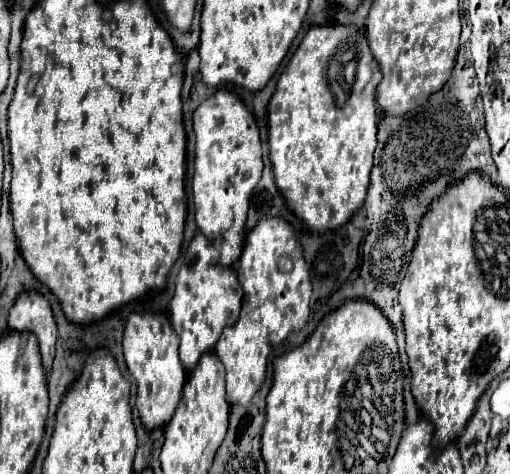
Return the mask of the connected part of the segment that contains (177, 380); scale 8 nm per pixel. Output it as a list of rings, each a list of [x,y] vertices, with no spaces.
[[[130,315],[124,331],[124,357],[138,383],[136,409],[146,431],[164,427],[174,415],[186,383],[186,369],[178,359],[178,337],[168,315]]]

